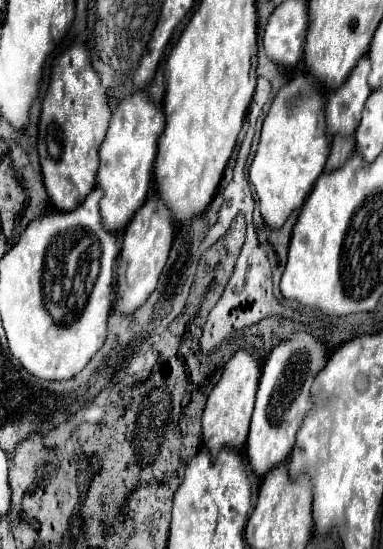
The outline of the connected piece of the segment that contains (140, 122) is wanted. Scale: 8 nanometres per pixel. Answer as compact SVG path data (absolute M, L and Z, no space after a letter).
M137 91L131 97L121 99L119 105L115 107L107 137L101 143L101 165L97 171L97 185L103 189L101 223L105 225L105 229L115 231L115 233L123 231L127 227L127 223L133 219L133 213L137 213L137 209L141 209L141 205L145 203L145 197L151 187L151 169L153 169L153 161L155 161L155 153L157 153L157 141L159 141L159 135L163 133L163 129L165 129L163 109L159 105L155 105L145 91Z

